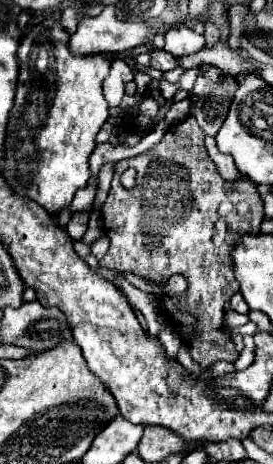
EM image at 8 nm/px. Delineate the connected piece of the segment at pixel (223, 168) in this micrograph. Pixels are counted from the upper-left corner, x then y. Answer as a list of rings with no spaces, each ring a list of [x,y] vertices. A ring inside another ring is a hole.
[[[207,136],[207,138],[205,138],[205,146],[207,146],[207,152],[209,152],[211,160],[217,164],[217,168],[219,168],[219,172],[221,172],[221,176],[223,176],[225,180],[237,180],[237,178],[241,176],[241,172],[239,172],[237,166],[233,164],[233,160],[217,150],[213,138]]]

